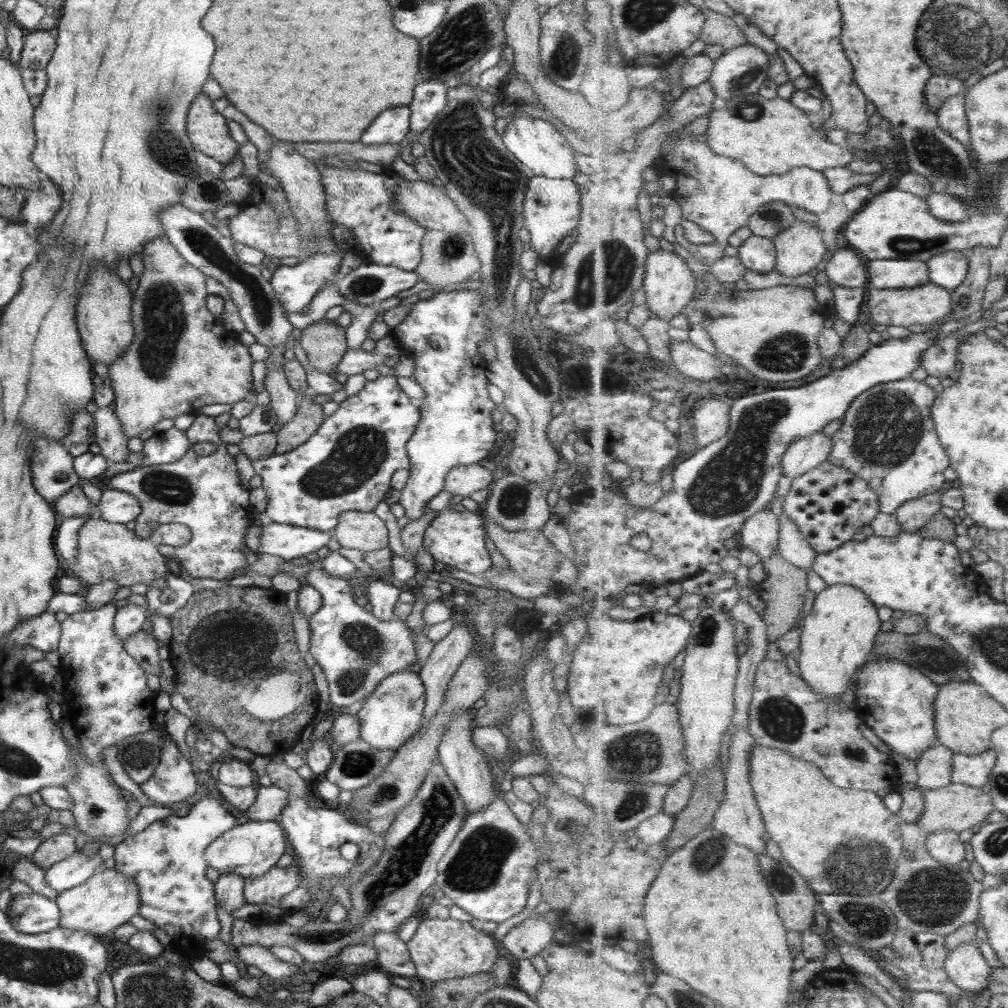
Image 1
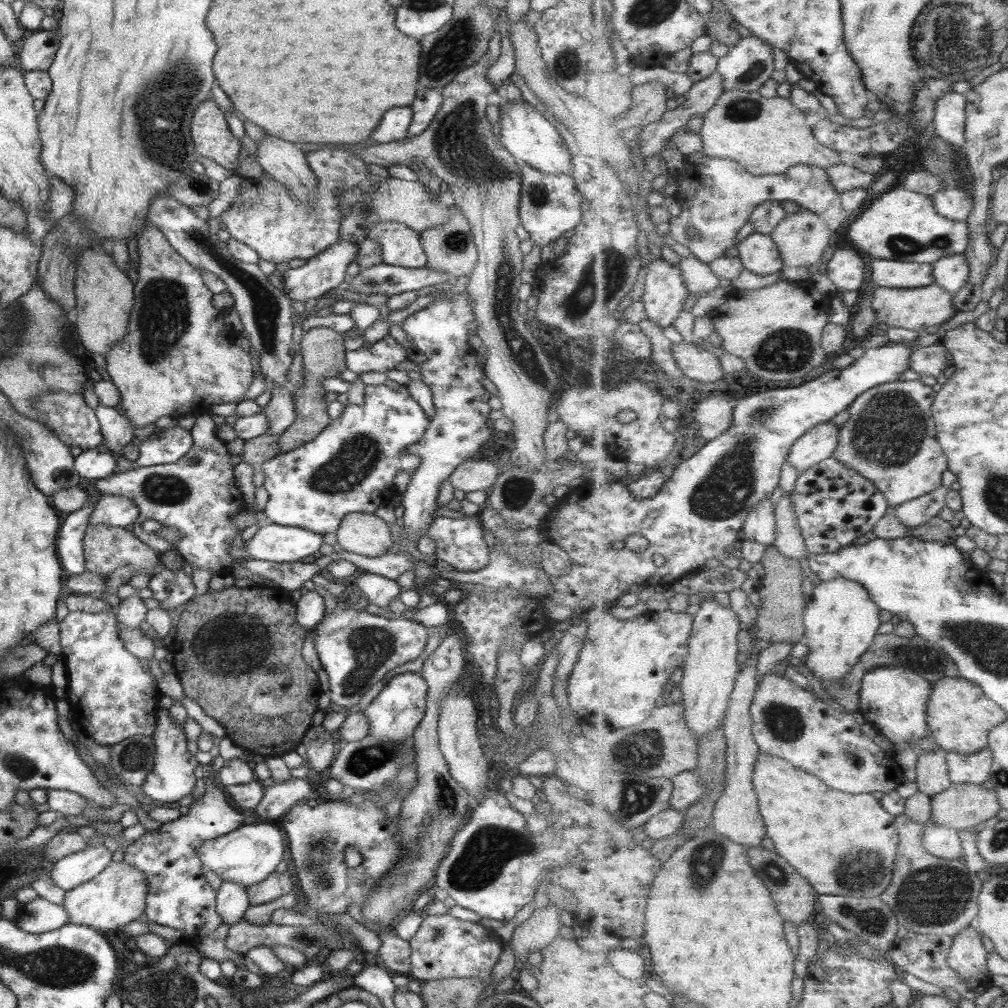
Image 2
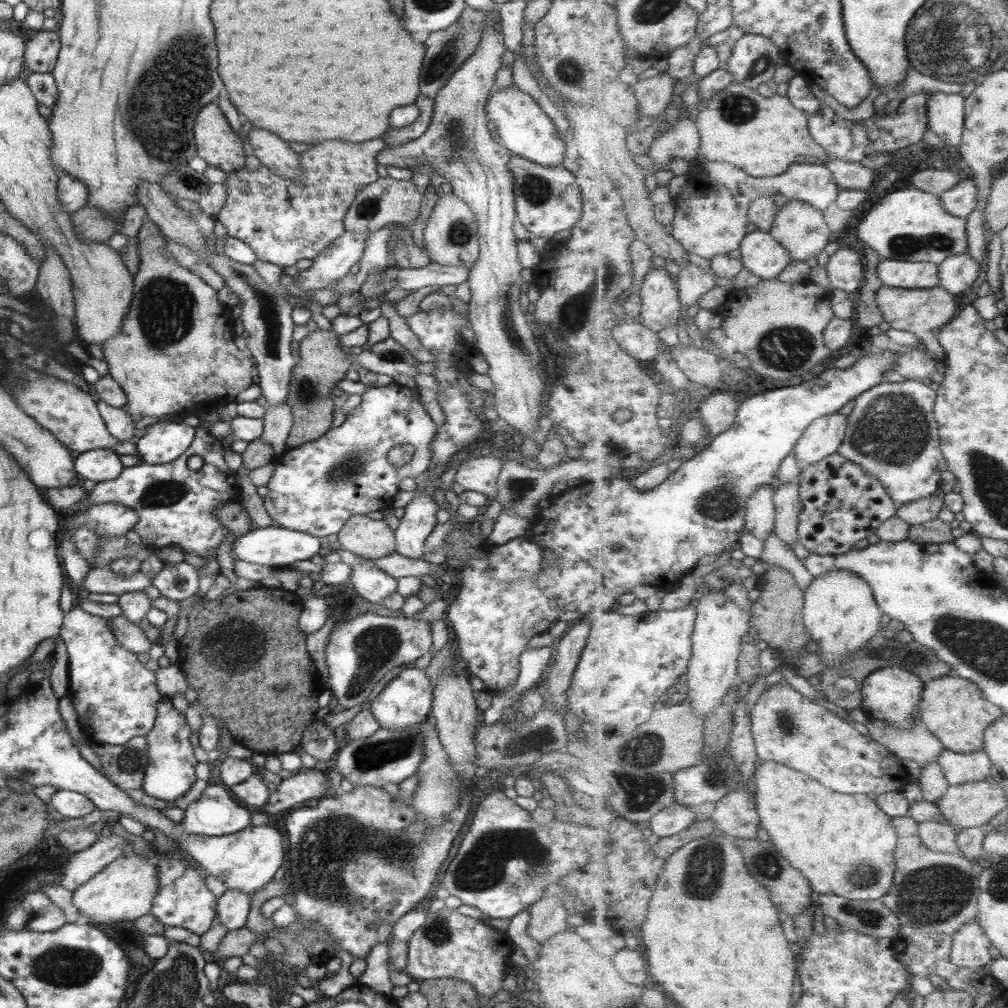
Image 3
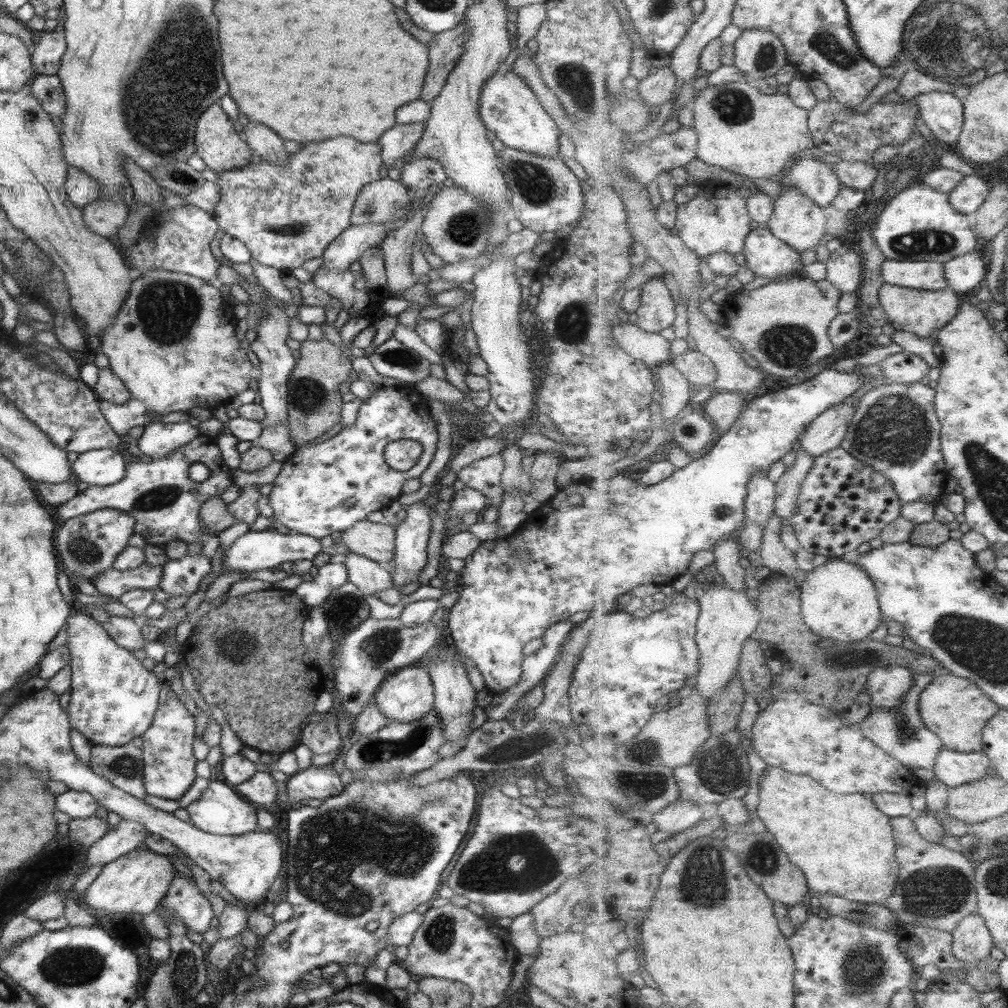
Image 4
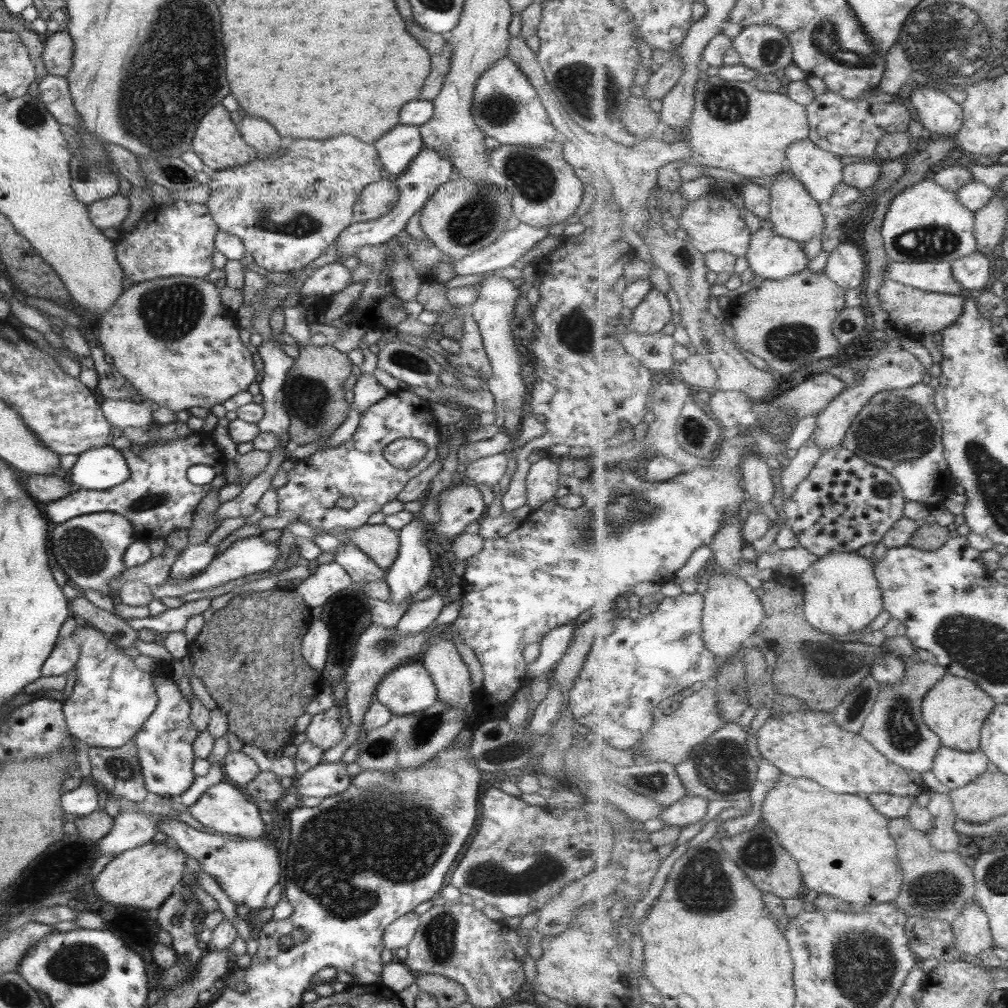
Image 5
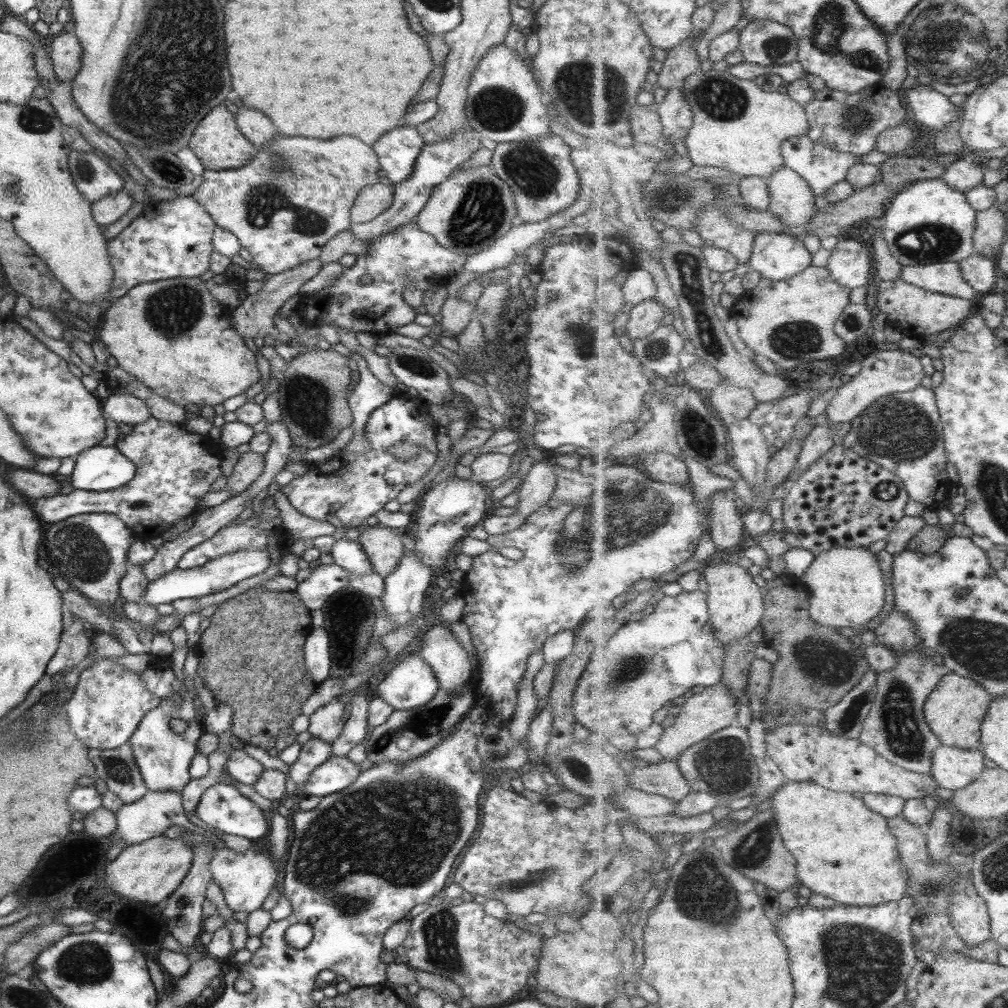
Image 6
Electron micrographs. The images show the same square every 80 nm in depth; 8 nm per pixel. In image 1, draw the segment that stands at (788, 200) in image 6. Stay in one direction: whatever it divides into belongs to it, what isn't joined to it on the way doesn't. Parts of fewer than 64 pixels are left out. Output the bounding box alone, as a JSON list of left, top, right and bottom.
[771,220,832,276]

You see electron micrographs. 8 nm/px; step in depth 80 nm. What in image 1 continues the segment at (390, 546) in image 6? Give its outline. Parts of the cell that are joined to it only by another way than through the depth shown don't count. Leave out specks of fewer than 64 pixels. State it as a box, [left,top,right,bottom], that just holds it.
[333,512,387,553]

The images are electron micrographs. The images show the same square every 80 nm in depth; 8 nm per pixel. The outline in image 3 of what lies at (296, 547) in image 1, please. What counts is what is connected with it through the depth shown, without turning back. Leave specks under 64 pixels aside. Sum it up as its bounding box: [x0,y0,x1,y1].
[231,524,322,567]

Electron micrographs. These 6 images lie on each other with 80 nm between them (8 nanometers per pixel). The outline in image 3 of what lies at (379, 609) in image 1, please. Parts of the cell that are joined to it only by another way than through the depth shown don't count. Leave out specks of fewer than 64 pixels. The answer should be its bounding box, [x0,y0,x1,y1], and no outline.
[348,562,396,606]

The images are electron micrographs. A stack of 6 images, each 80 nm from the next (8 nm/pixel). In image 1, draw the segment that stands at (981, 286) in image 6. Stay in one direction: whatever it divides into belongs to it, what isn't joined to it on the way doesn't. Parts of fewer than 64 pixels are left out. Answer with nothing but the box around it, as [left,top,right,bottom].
[929,251,969,291]

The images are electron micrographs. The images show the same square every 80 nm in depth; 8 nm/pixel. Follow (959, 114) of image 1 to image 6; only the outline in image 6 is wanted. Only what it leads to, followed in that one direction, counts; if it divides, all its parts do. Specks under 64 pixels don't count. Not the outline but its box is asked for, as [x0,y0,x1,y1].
[907,83,959,132]

